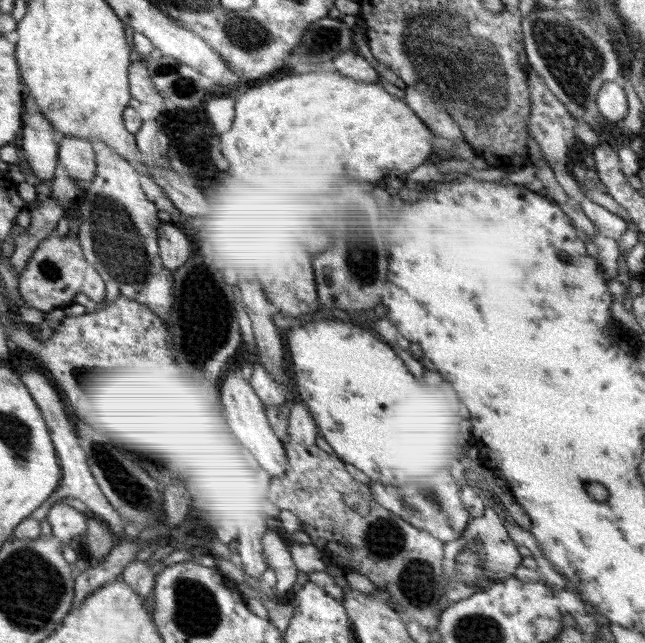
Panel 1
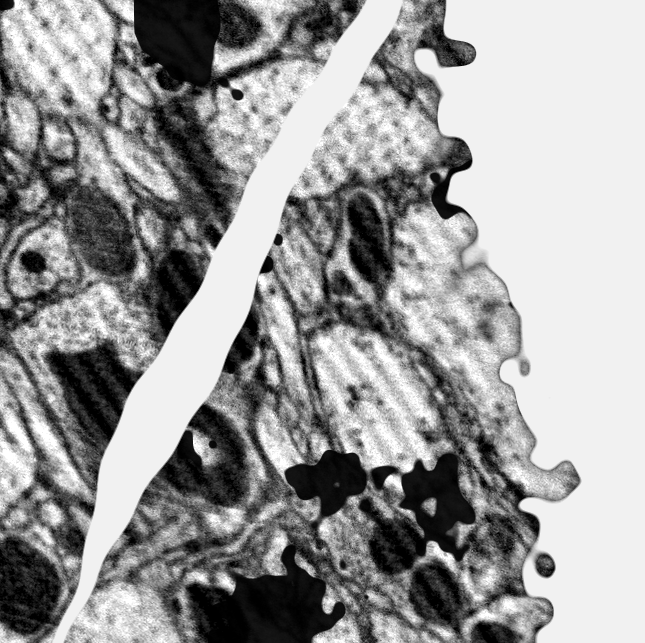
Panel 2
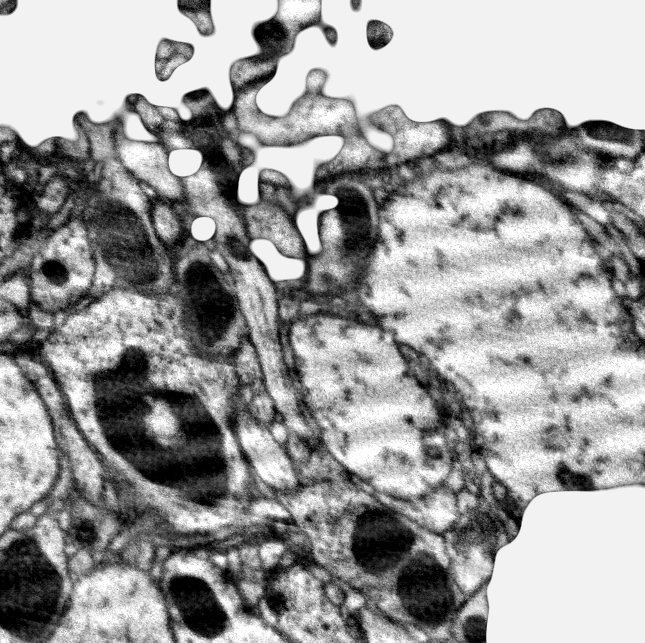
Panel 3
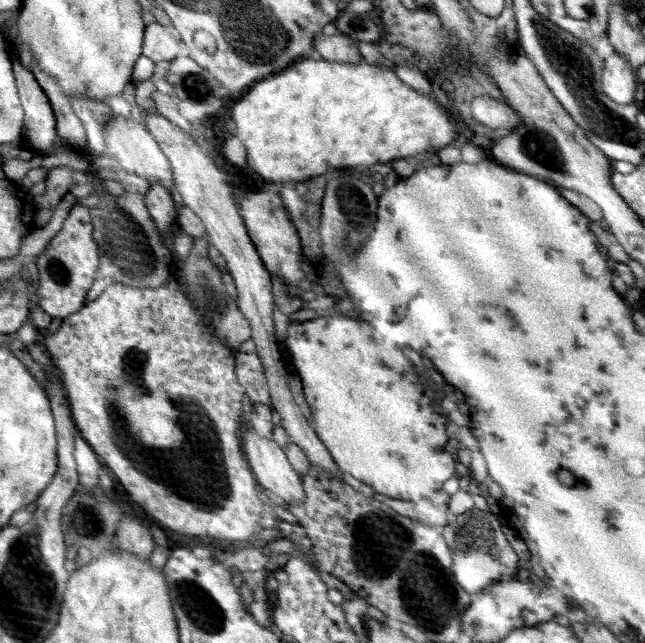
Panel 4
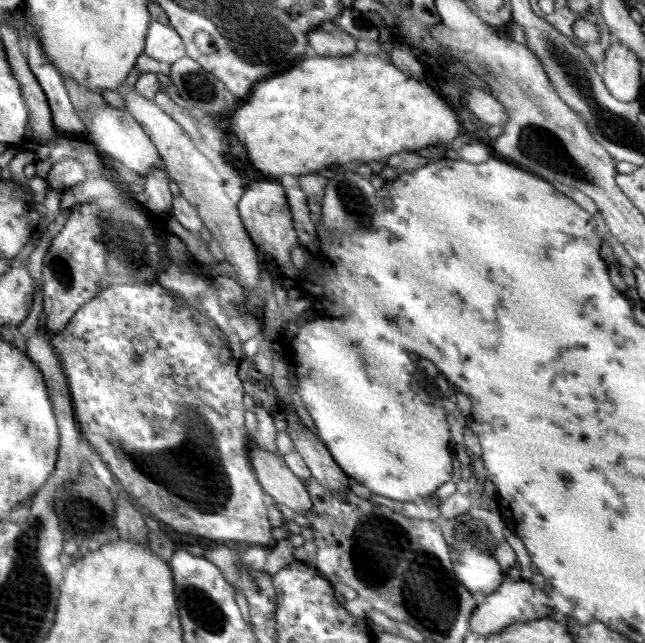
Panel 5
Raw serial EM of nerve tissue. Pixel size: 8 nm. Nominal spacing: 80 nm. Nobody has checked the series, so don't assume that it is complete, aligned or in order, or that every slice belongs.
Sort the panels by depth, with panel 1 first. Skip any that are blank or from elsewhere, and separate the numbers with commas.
1, 2, 3, 4, 5

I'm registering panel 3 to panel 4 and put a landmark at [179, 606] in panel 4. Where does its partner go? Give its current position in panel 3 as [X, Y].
[179, 606]

